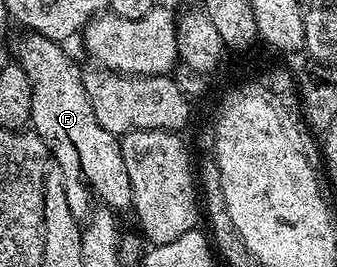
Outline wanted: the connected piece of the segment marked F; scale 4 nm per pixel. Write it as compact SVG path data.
M25 33L17 43L16 62L27 73L27 81L31 81L31 117L29 123L32 130L36 131L42 141L47 145L49 154L63 169L63 181L67 189L67 205L71 205L71 213L81 221L88 216L95 200L92 195L98 195L104 206L113 208L114 212L128 212L133 205L131 181L127 177L127 165L123 165L123 153L118 136L107 133L95 121L95 113L91 109L91 101L83 89L81 80L82 68L77 68L77 63L64 51L62 44L56 39L48 39L42 35Z

